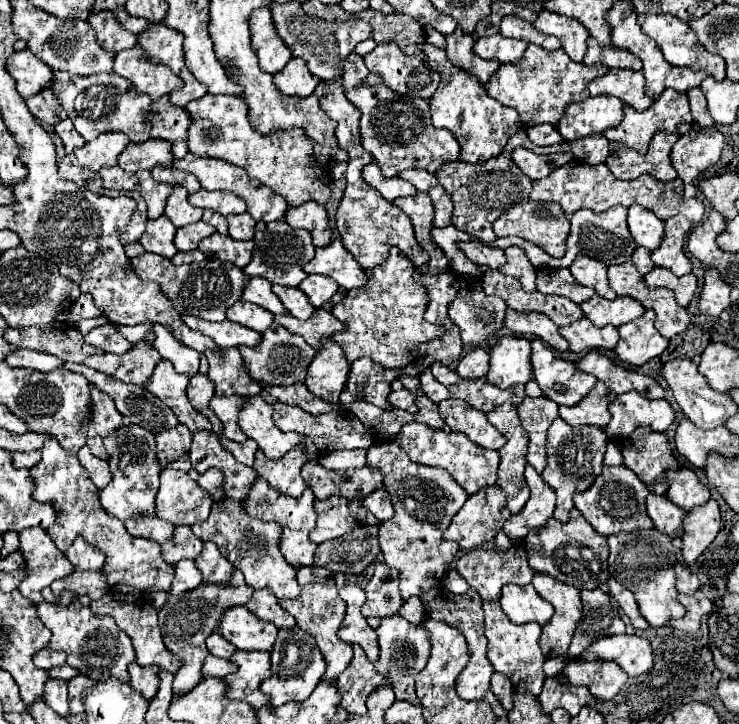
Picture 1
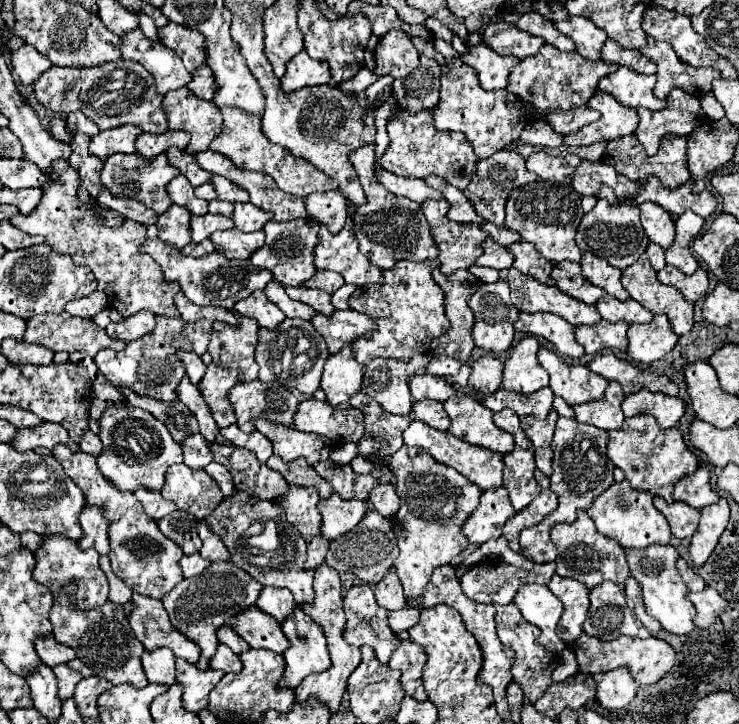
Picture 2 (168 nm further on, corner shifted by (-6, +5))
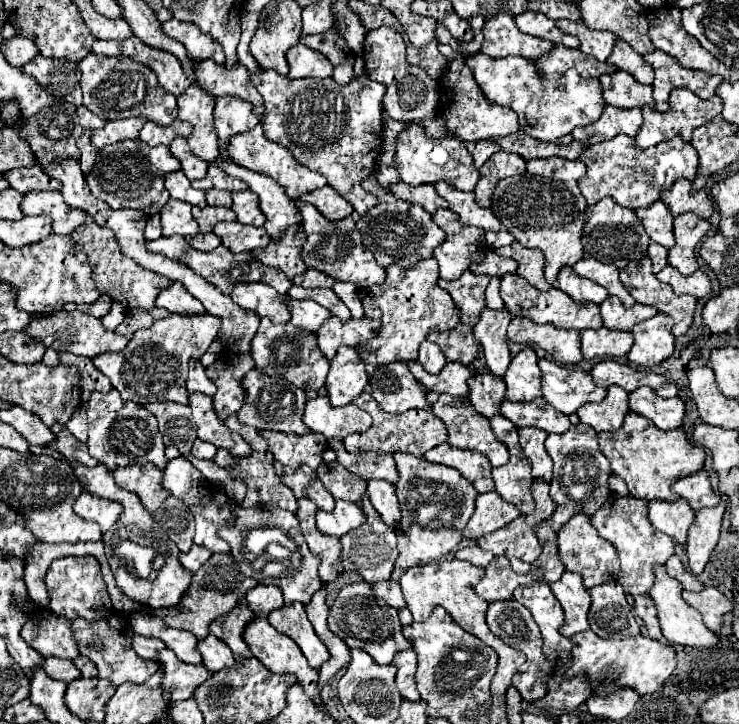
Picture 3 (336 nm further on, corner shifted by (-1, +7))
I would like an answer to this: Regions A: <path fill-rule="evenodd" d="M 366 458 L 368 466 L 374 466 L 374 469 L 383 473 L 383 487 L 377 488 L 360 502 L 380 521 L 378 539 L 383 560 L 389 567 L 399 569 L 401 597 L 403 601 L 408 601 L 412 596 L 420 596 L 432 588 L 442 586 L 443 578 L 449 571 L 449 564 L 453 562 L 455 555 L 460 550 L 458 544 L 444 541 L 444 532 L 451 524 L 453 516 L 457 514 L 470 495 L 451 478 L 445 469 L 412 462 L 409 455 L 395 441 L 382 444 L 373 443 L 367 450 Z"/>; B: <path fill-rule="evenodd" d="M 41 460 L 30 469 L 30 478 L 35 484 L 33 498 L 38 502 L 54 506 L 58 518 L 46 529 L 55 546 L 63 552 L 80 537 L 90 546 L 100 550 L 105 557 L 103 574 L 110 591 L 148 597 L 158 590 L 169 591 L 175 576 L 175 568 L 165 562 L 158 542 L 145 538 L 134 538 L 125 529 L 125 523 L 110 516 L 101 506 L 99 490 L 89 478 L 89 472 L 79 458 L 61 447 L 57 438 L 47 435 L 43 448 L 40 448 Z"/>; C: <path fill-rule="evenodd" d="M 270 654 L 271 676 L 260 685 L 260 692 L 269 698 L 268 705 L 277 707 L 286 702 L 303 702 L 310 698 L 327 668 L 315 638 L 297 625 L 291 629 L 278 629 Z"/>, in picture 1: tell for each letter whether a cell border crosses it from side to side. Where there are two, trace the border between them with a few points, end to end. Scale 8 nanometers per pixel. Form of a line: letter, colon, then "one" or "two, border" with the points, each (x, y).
A: two, border (384, 486), (392, 504), (393, 514), (388, 519), (380, 521)
B: one
C: one

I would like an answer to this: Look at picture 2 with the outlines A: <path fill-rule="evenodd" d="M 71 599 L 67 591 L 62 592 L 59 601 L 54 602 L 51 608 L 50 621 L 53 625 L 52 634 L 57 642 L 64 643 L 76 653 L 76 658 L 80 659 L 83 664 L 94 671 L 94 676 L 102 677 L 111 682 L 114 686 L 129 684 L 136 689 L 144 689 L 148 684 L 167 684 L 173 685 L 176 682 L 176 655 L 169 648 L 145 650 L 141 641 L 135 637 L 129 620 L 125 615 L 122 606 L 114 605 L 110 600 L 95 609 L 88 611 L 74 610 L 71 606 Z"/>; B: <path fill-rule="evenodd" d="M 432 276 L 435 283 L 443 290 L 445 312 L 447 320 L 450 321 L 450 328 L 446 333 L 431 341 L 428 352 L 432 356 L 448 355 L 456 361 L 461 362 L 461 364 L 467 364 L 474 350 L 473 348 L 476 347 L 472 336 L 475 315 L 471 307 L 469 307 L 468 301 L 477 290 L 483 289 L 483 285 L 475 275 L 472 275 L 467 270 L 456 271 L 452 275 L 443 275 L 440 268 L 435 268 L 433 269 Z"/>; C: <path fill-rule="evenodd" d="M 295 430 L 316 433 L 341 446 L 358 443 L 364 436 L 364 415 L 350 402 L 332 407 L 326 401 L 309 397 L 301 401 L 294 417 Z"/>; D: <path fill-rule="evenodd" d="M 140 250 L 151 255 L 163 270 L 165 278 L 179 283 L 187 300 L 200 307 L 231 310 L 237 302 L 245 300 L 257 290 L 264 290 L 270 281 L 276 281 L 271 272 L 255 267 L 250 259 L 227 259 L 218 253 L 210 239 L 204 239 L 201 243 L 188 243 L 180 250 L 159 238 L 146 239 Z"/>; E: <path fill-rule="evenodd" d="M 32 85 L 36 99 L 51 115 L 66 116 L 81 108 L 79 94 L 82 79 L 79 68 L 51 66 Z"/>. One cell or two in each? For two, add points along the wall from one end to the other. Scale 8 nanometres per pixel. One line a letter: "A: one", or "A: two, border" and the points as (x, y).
A: two, border (145, 650), (141, 655), (141, 665), (149, 683)
B: one
C: one
D: two, border (180, 249), (184, 254), (191, 256), (202, 256), (215, 250)
E: one

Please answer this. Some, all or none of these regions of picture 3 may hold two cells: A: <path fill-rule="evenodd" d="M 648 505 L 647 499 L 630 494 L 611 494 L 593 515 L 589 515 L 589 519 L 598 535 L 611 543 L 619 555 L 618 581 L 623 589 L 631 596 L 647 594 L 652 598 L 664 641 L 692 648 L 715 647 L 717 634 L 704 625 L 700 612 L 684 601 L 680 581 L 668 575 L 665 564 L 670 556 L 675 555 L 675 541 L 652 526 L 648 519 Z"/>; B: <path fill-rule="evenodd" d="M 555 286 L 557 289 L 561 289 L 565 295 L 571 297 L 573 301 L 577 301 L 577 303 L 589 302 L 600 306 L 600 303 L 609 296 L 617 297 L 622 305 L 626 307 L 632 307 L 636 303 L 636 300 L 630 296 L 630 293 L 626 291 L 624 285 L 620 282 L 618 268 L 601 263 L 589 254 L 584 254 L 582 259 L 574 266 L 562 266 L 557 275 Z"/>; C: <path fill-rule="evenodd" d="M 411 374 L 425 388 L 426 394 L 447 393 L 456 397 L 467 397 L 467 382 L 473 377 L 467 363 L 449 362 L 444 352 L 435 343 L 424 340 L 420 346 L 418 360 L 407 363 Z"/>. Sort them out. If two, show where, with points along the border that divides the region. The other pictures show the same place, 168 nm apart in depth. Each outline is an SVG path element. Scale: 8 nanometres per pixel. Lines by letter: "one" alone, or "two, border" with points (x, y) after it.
A: two, border (664, 565), (656, 563), (652, 567), (654, 578), (647, 594)
B: two, border (572, 266), (571, 268), (578, 275), (599, 284), (609, 295)
C: two, border (417, 361), (426, 371), (432, 374), (437, 374), (448, 361)

